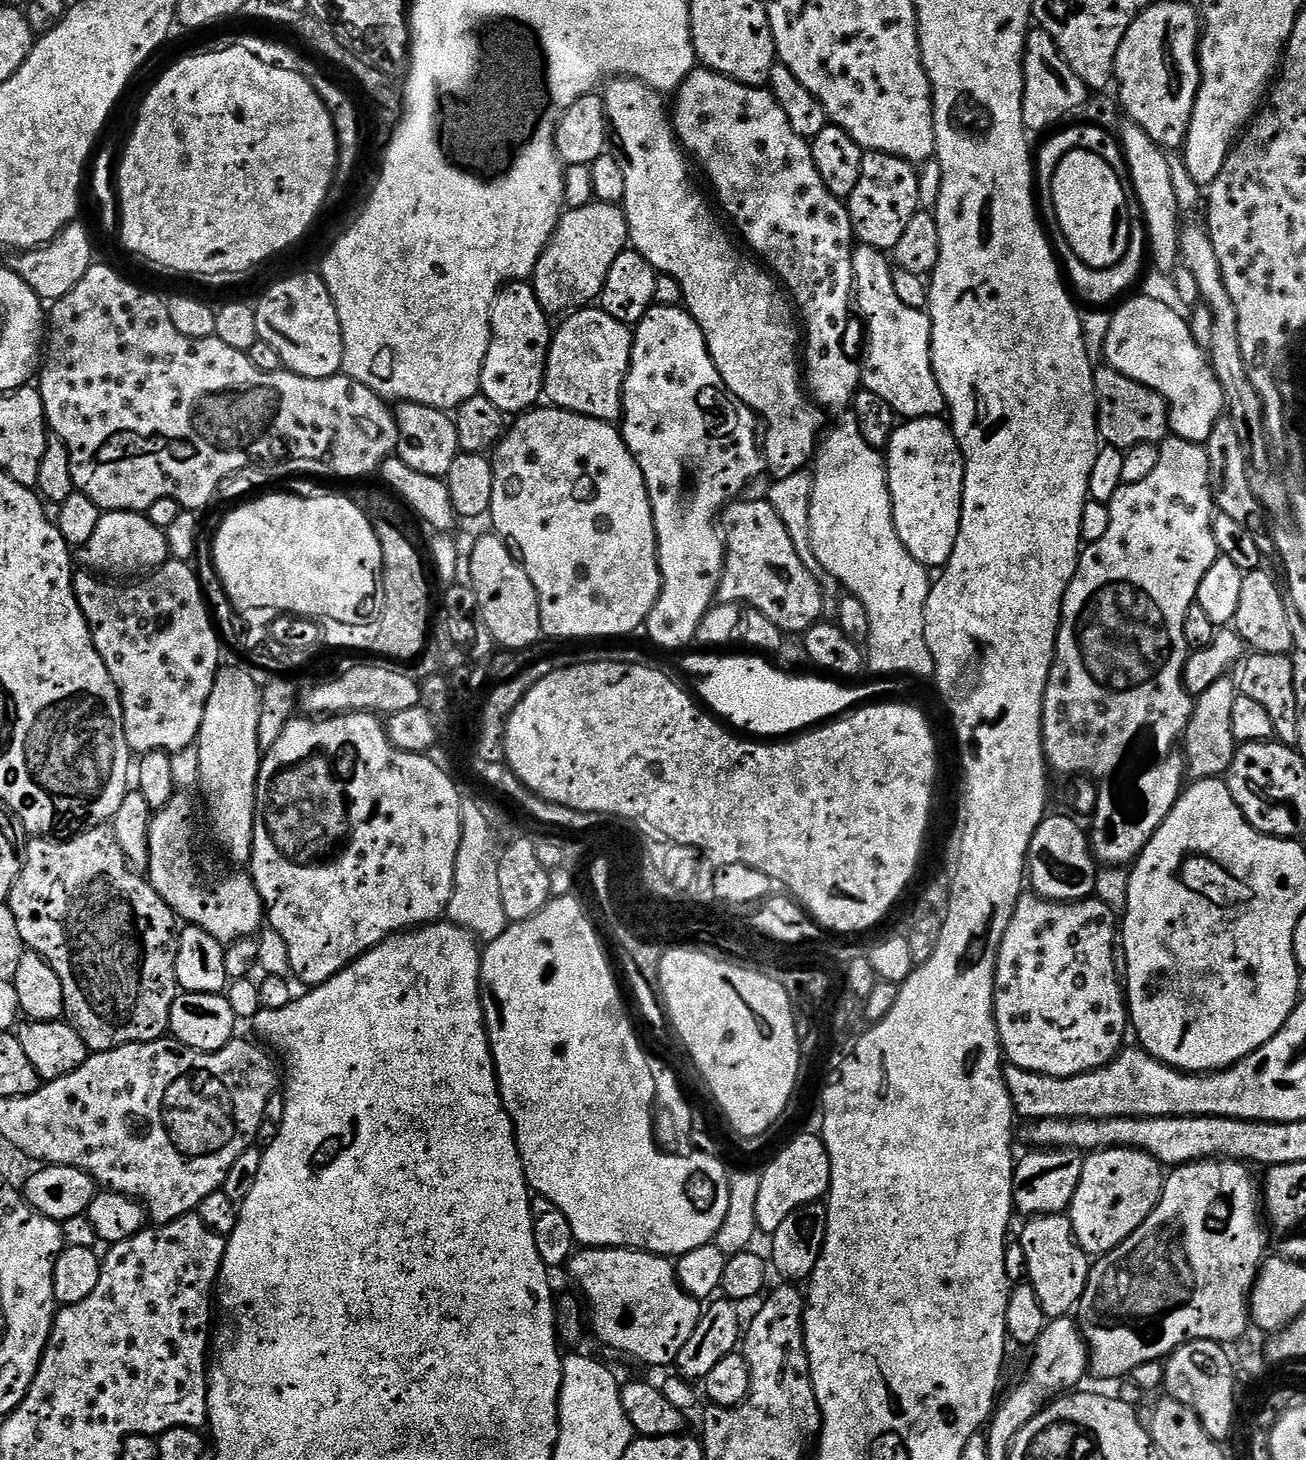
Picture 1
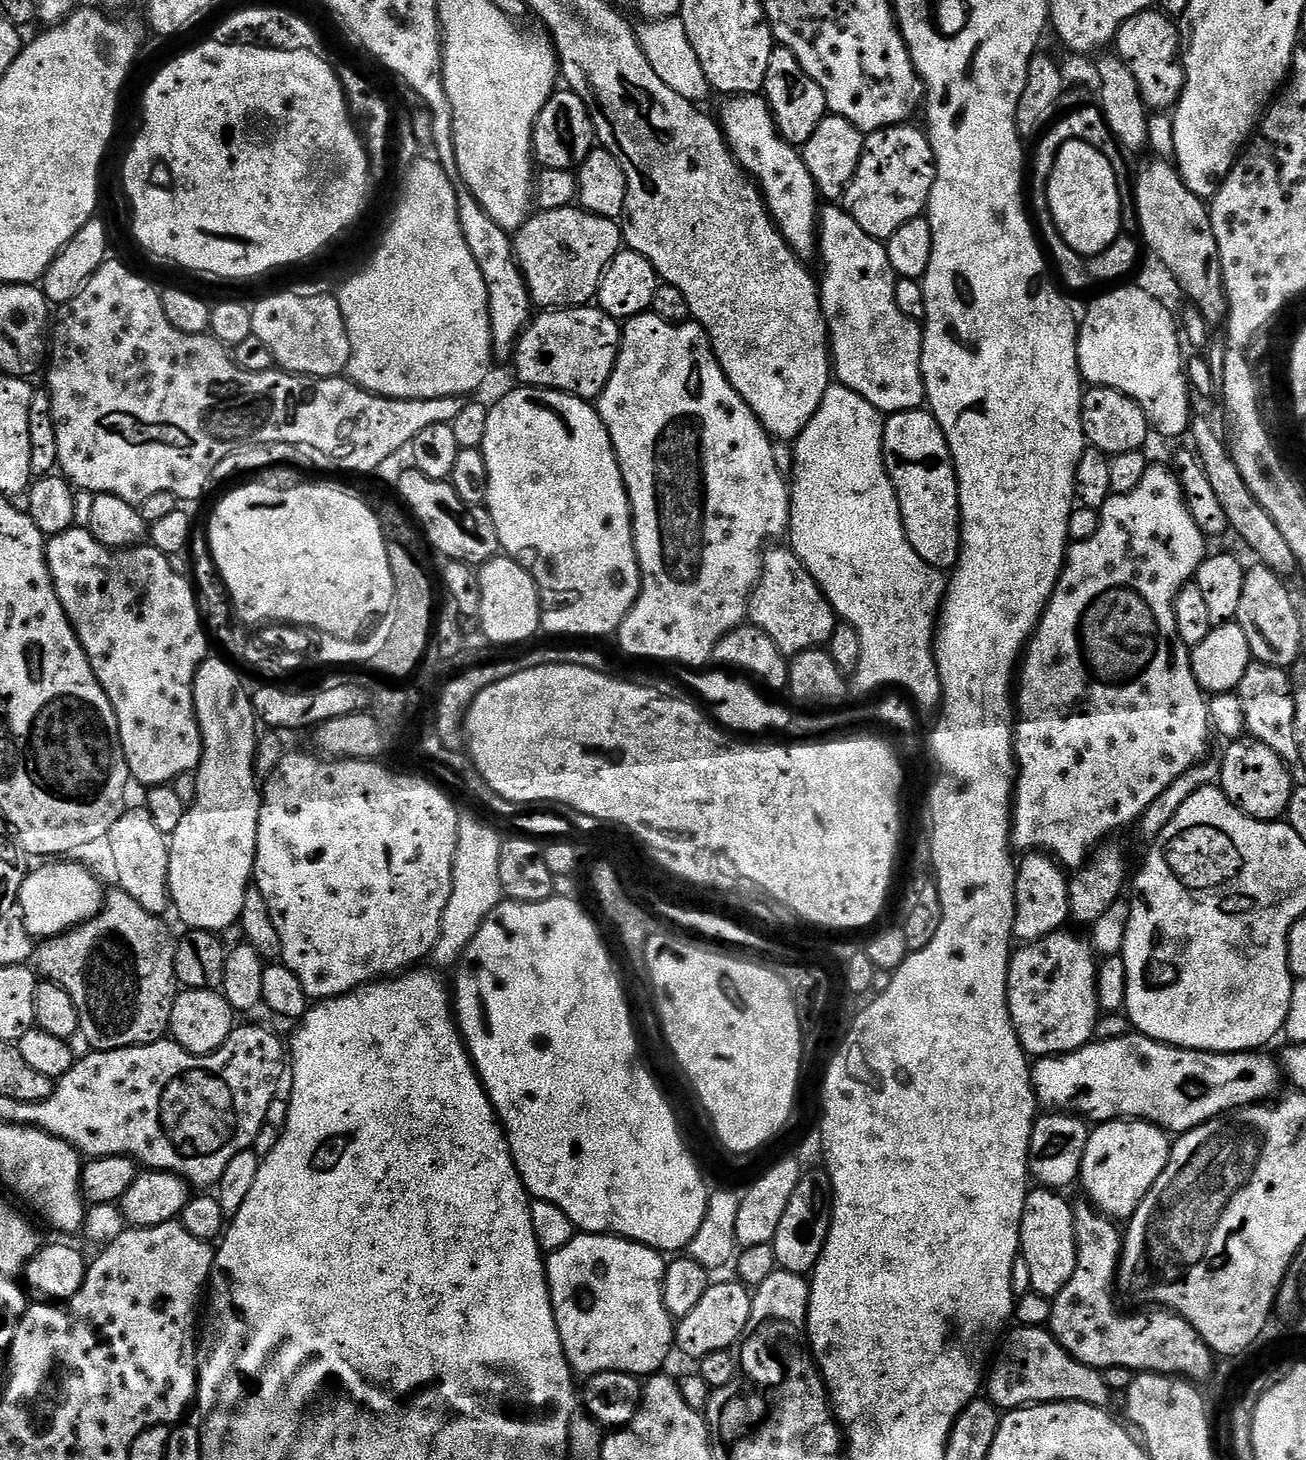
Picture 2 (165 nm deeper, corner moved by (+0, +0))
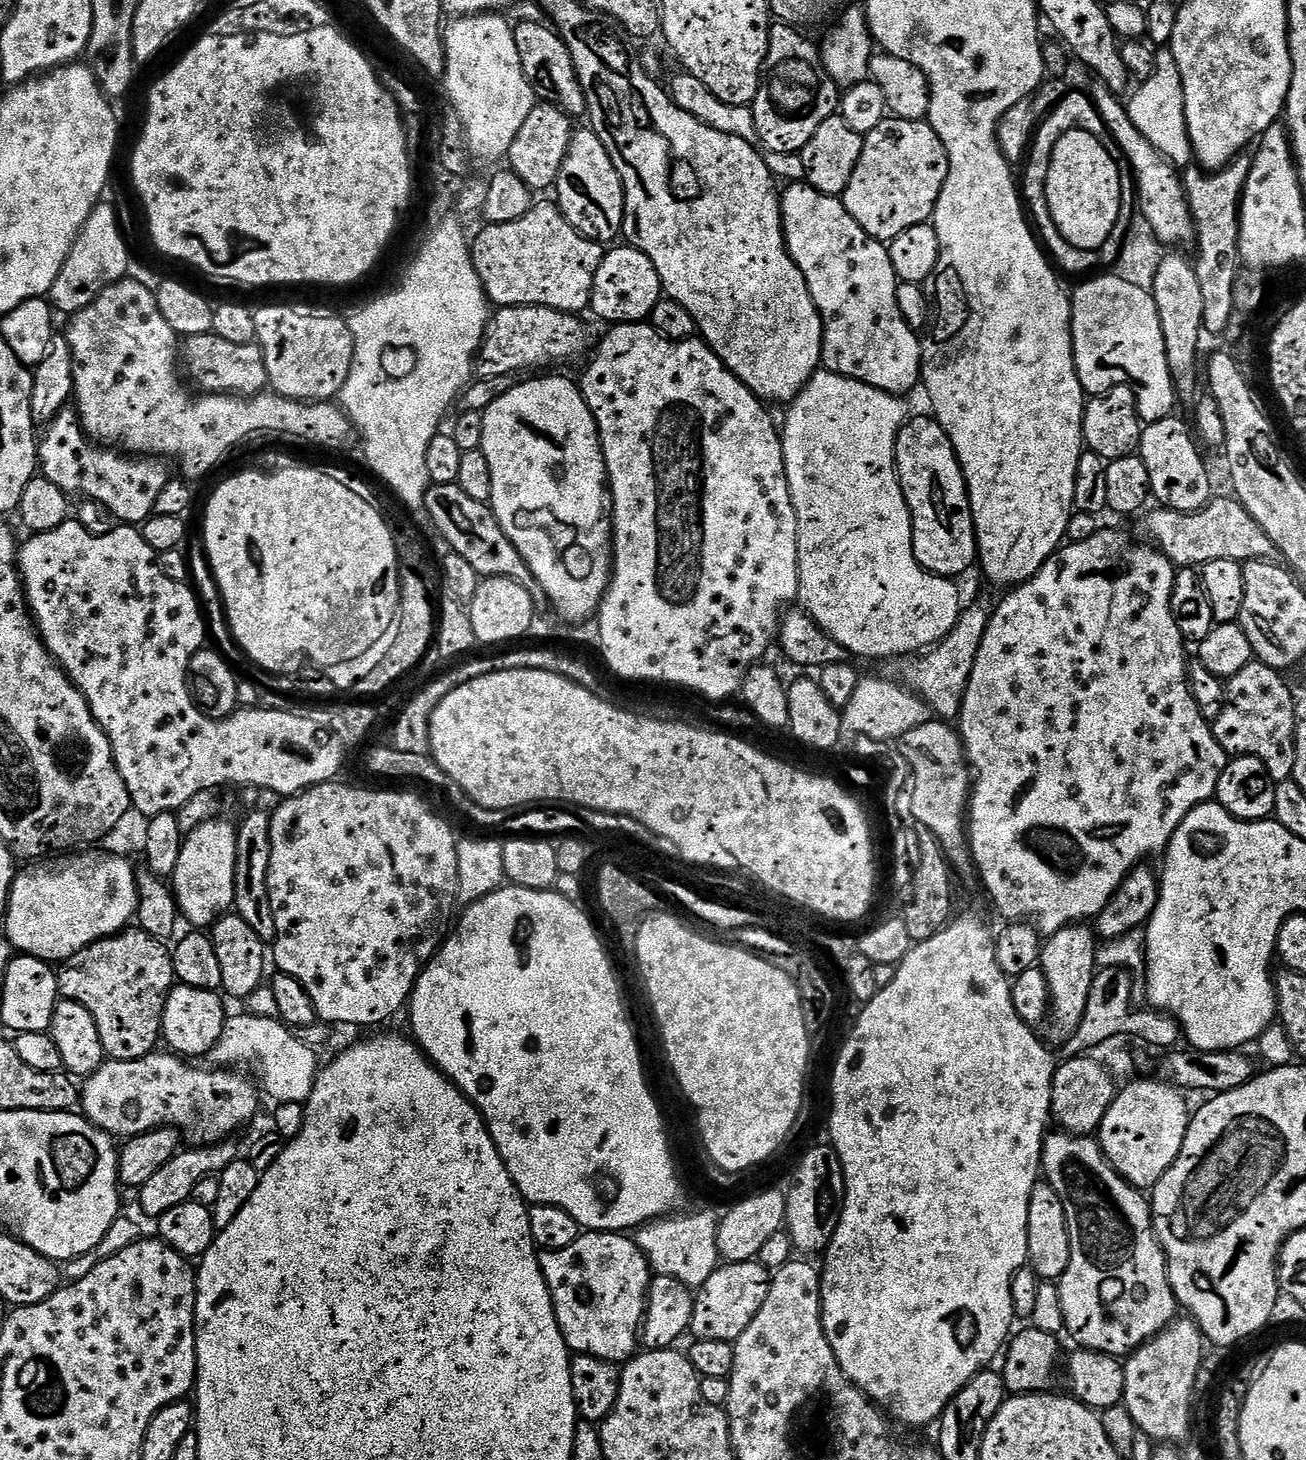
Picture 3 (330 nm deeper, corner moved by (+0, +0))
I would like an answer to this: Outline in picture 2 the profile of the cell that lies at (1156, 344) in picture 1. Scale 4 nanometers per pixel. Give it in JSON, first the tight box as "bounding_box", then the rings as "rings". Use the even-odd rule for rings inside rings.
{"bounding_box":[1078,286,1194,436],"rings":[[[1116,286],[1108,292],[1105,296],[1100,296],[1088,309],[1085,310],[1084,316],[1082,312],[1082,319],[1078,324],[1078,331],[1080,337],[1078,338],[1078,362],[1080,363],[1080,375],[1088,386],[1095,386],[1097,388],[1113,388],[1118,390],[1122,394],[1126,394],[1134,402],[1138,402],[1138,406],[1146,414],[1151,431],[1156,432],[1160,436],[1180,436],[1189,431],[1190,425],[1194,419],[1194,411],[1192,412],[1192,400],[1194,401],[1193,393],[1190,391],[1190,385],[1188,382],[1188,374],[1186,371],[1186,360],[1182,355],[1180,357],[1180,340],[1182,344],[1182,336],[1176,333],[1176,324],[1178,328],[1178,320],[1174,315],[1174,312],[1162,304],[1162,302],[1155,300],[1146,294],[1145,290],[1138,288],[1137,286],[1131,286],[1131,288],[1120,288],[1124,286]]]}

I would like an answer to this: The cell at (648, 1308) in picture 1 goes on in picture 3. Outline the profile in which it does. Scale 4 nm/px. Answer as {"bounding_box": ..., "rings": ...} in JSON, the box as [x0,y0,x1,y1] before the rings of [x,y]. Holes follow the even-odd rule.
{"bounding_box":[540,1231,653,1362],"rings":[[[585,1231],[566,1250],[554,1250],[553,1252],[540,1252],[540,1265],[542,1274],[548,1283],[548,1289],[552,1291],[552,1305],[558,1318],[558,1326],[564,1335],[564,1341],[568,1344],[569,1353],[582,1356],[593,1356],[599,1360],[609,1362],[627,1362],[637,1355],[638,1345],[642,1340],[642,1325],[644,1323],[644,1312],[648,1309],[648,1287],[652,1285],[653,1271],[648,1267],[648,1260],[642,1254],[642,1250],[637,1246],[635,1239],[631,1235],[619,1232],[590,1232]]]}

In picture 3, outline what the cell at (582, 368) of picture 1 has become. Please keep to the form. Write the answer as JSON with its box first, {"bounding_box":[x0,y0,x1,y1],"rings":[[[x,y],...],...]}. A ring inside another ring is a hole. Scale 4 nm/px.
{"bounding_box":[474,304,588,380],"rings":[[[533,304],[517,308],[497,307],[488,321],[488,329],[476,354],[474,372],[481,380],[502,374],[516,376],[527,368],[544,368],[547,364],[568,364],[588,348],[588,328],[579,315],[539,308]]]}

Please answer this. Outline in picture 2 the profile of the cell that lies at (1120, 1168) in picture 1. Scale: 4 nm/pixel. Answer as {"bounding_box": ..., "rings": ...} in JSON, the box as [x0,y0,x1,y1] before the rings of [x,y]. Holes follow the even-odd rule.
{"bounding_box":[1078,1120,1172,1222],"rings":[[[1111,1120],[1095,1125],[1088,1134],[1078,1181],[1088,1195],[1087,1203],[1117,1222],[1131,1220],[1162,1170],[1166,1170],[1172,1146],[1169,1133],[1148,1120]]]}

